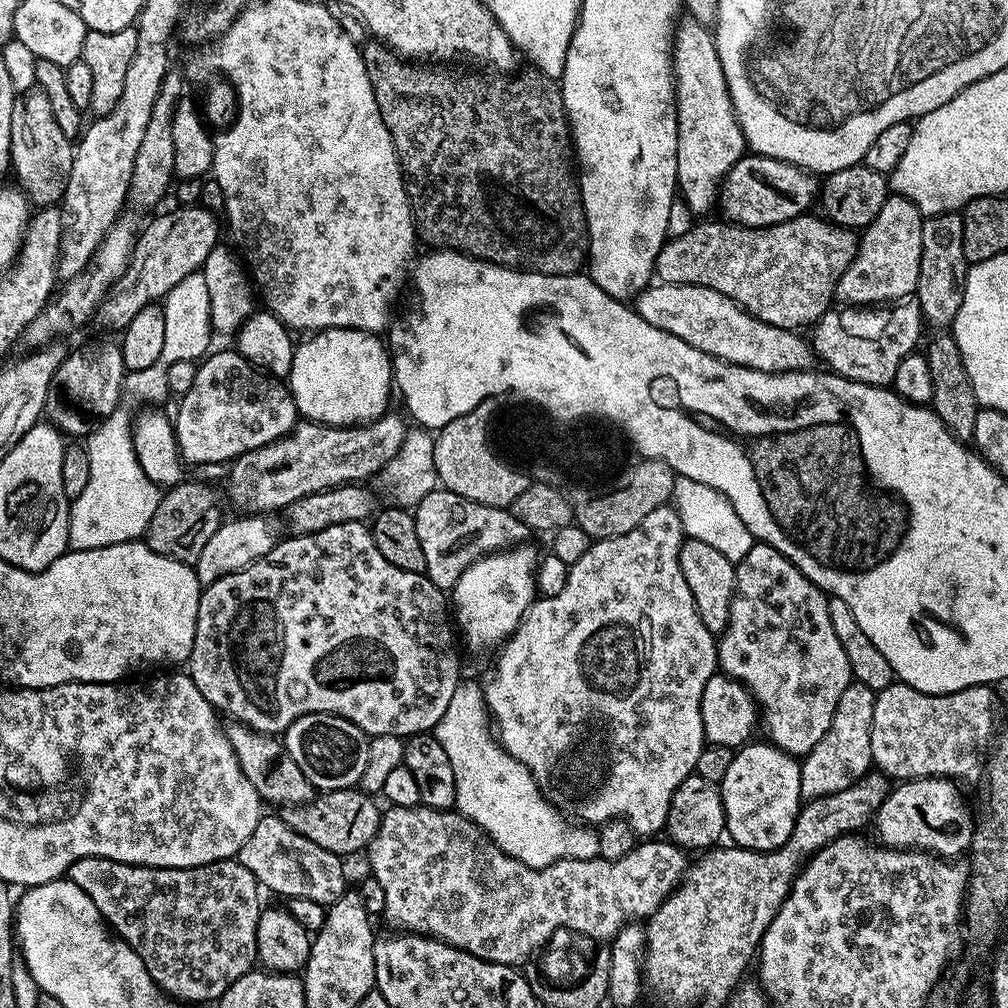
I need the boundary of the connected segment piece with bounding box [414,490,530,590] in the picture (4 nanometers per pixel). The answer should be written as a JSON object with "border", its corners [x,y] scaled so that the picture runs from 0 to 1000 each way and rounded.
{"border":[[[443,486],[429,487],[421,494],[417,500],[411,504],[411,511],[413,514],[413,521],[415,522],[415,538],[419,538],[419,550],[423,550],[423,570],[427,577],[431,577],[431,581],[435,581],[438,585],[447,585],[452,582],[454,573],[458,573],[461,565],[470,559],[471,556],[477,556],[479,552],[485,552],[488,548],[498,548],[506,544],[513,543],[525,535],[526,526],[514,514],[510,514],[510,510],[504,504],[495,504],[494,502],[482,502],[478,498],[470,498],[466,494],[458,494],[458,490],[450,490]]]}

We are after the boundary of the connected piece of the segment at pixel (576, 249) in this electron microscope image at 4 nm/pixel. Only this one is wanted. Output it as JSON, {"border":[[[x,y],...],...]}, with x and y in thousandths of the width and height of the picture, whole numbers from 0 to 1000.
{"border":[[[365,42],[365,43],[362,43],[362,44],[361,44],[361,45],[360,45],[360,48],[359,48],[359,51],[360,51],[360,53],[361,53],[361,64],[362,64],[362,65],[363,65],[363,73],[364,73],[364,74],[365,74],[365,76],[366,76],[366,77],[367,77],[367,85],[368,85],[368,86],[369,86],[369,88],[370,88],[370,89],[371,89],[371,97],[372,97],[372,98],[373,98],[373,100],[374,100],[374,101],[375,101],[375,109],[376,109],[376,110],[377,110],[377,112],[378,112],[378,113],[379,113],[379,121],[383,121],[383,129],[387,129],[387,137],[388,137],[388,138],[389,138],[389,140],[390,140],[390,141],[391,141],[391,145],[392,145],[392,146],[393,146],[393,152],[394,152],[394,153],[395,153],[395,157],[396,157],[396,158],[397,158],[397,165],[398,165],[398,167],[400,167],[400,168],[401,168],[401,173],[402,173],[402,176],[403,176],[403,179],[404,179],[404,182],[405,182],[405,183],[406,183],[406,184],[407,184],[407,186],[406,186],[406,188],[405,188],[405,196],[406,196],[406,198],[408,198],[408,200],[409,200],[409,217],[410,217],[410,218],[412,218],[412,220],[413,220],[413,228],[414,228],[414,231],[415,231],[415,234],[416,234],[416,237],[417,237],[417,238],[418,238],[418,239],[420,239],[420,241],[421,241],[421,238],[422,238],[422,240],[423,240],[423,241],[425,241],[425,244],[428,244],[428,245],[429,245],[429,246],[430,246],[430,247],[433,247],[433,248],[436,248],[436,247],[438,247],[438,246],[447,246],[447,247],[448,247],[448,249],[449,249],[449,250],[460,250],[460,251],[462,251],[462,253],[463,253],[463,254],[472,254],[472,255],[474,255],[474,257],[475,257],[475,258],[484,258],[484,259],[486,259],[486,260],[487,260],[487,261],[488,261],[488,262],[497,262],[497,263],[498,263],[498,264],[502,264],[502,265],[503,265],[503,266],[514,266],[514,267],[517,267],[517,268],[519,268],[519,269],[522,269],[522,270],[533,270],[533,271],[534,271],[534,272],[542,272],[542,273],[543,273],[543,274],[570,274],[570,273],[572,273],[572,271],[574,271],[574,270],[575,270],[575,269],[576,269],[576,267],[578,267],[578,266],[579,266],[579,265],[580,265],[580,262],[581,262],[581,255],[582,255],[582,253],[583,253],[583,218],[582,218],[582,217],[581,217],[581,216],[580,216],[580,215],[579,215],[579,201],[578,201],[578,200],[577,200],[577,196],[576,196],[576,195],[575,195],[575,180],[574,180],[574,178],[573,178],[573,175],[572,175],[572,172],[571,172],[571,171],[570,171],[570,170],[569,170],[569,171],[568,171],[568,172],[567,172],[567,163],[568,163],[568,167],[569,167],[569,144],[568,144],[568,142],[567,142],[567,133],[566,133],[566,131],[564,131],[564,129],[563,129],[563,115],[563,115],[563,113],[561,113],[561,111],[560,111],[560,102],[559,102],[559,101],[558,101],[558,93],[557,93],[557,92],[556,92],[556,84],[555,84],[555,82],[553,82],[553,80],[550,80],[550,79],[547,79],[547,78],[546,78],[546,77],[545,77],[545,76],[544,76],[544,75],[540,75],[540,74],[538,74],[538,72],[536,72],[536,70],[535,70],[535,69],[527,69],[527,70],[528,70],[528,71],[516,71],[516,70],[513,70],[513,71],[512,71],[512,72],[511,72],[511,73],[492,73],[492,74],[488,74],[488,75],[489,75],[489,76],[488,76],[488,75],[456,75],[456,76],[452,76],[452,75],[447,75],[447,73],[446,73],[446,72],[444,72],[444,71],[439,71],[439,69],[438,69],[438,68],[437,68],[437,67],[439,67],[439,66],[437,66],[437,65],[429,65],[429,66],[433,66],[433,67],[421,67],[421,66],[425,66],[425,65],[418,65],[418,64],[417,64],[417,63],[416,63],[416,63],[413,63],[413,62],[406,62],[406,61],[405,61],[405,60],[404,60],[404,59],[401,59],[401,58],[398,58],[398,57],[396,57],[396,56],[394,56],[394,55],[393,55],[393,53],[392,53],[392,52],[390,52],[390,51],[389,51],[389,49],[388,49],[388,48],[385,48],[385,47],[384,47],[384,46],[382,46],[382,44],[378,44],[378,43],[376,43],[376,42]]]}

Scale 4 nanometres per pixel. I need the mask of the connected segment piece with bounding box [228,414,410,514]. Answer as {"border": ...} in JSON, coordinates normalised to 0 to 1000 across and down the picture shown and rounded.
{"border":[[[382,411],[365,421],[328,425],[326,421],[295,420],[286,432],[263,444],[253,444],[229,457],[230,473],[226,476],[226,492],[238,503],[250,510],[274,510],[287,504],[296,494],[313,488],[322,488],[325,484],[336,484],[339,480],[351,480],[364,477],[364,472],[377,470],[388,458],[401,433],[406,429],[406,422],[401,422],[402,414]]]}

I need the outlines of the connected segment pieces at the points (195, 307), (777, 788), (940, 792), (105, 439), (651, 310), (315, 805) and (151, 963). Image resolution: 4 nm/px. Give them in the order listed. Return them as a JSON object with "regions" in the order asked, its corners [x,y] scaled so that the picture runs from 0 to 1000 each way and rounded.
{"regions":[[[[201,269],[190,270],[185,276],[181,276],[181,280],[177,280],[177,284],[173,284],[173,288],[169,288],[167,293],[163,295],[161,305],[164,312],[165,335],[158,360],[149,363],[148,366],[127,369],[123,375],[124,390],[128,394],[131,392],[135,397],[144,397],[141,399],[147,403],[159,403],[162,402],[163,396],[168,396],[167,365],[173,363],[173,359],[197,358],[211,344],[211,342],[209,343],[212,330],[210,328],[210,316],[208,315],[208,288],[204,288],[204,276]]],[[[743,736],[727,749],[720,772],[712,779],[718,801],[718,820],[725,836],[749,845],[768,845],[786,829],[796,801],[795,755],[765,736]]],[[[917,770],[914,774],[890,777],[867,811],[872,836],[878,841],[912,843],[934,851],[955,850],[964,839],[966,810],[956,799],[952,781],[949,775],[938,770]]],[[[123,403],[116,405],[113,411],[104,415],[86,434],[89,478],[85,478],[85,486],[81,486],[81,490],[77,490],[77,494],[70,497],[67,506],[67,539],[76,548],[113,542],[126,536],[139,536],[146,529],[149,514],[153,514],[153,506],[157,506],[161,484],[150,477],[138,461],[131,441],[132,414],[129,411],[127,413],[125,405]]],[[[651,280],[630,295],[629,305],[634,313],[641,315],[641,319],[645,319],[645,323],[653,323],[657,327],[669,331],[669,335],[677,335],[677,339],[681,339],[708,355],[718,357],[722,361],[731,361],[737,365],[747,365],[757,369],[797,369],[807,364],[808,346],[799,334],[798,337],[794,334],[793,328],[785,325],[773,325],[762,320],[761,317],[745,313],[725,294],[718,294],[712,288],[699,283]]],[[[356,781],[331,782],[311,789],[303,798],[288,798],[281,803],[280,813],[292,827],[300,827],[300,831],[308,831],[319,839],[319,843],[327,843],[335,850],[346,851],[352,845],[360,846],[368,837],[373,825],[377,822],[379,802],[373,799],[374,791],[358,786]]],[[[90,849],[73,855],[67,860],[65,869],[66,872],[73,875],[73,879],[81,879],[81,883],[85,883],[85,887],[89,887],[89,895],[93,895],[93,899],[97,899],[97,903],[103,909],[103,914],[106,915],[112,926],[120,933],[124,933],[137,946],[137,950],[141,950],[149,970],[163,983],[163,987],[176,994],[188,992],[190,996],[202,996],[205,992],[217,993],[218,987],[233,972],[240,970],[240,966],[251,963],[252,957],[255,955],[254,932],[256,931],[256,911],[260,904],[260,896],[258,897],[260,882],[255,877],[252,867],[248,867],[248,863],[244,863],[244,859],[240,859],[237,852],[217,853],[208,855],[204,859],[192,859],[191,861],[146,861],[140,857],[113,855],[109,851]]]]}

